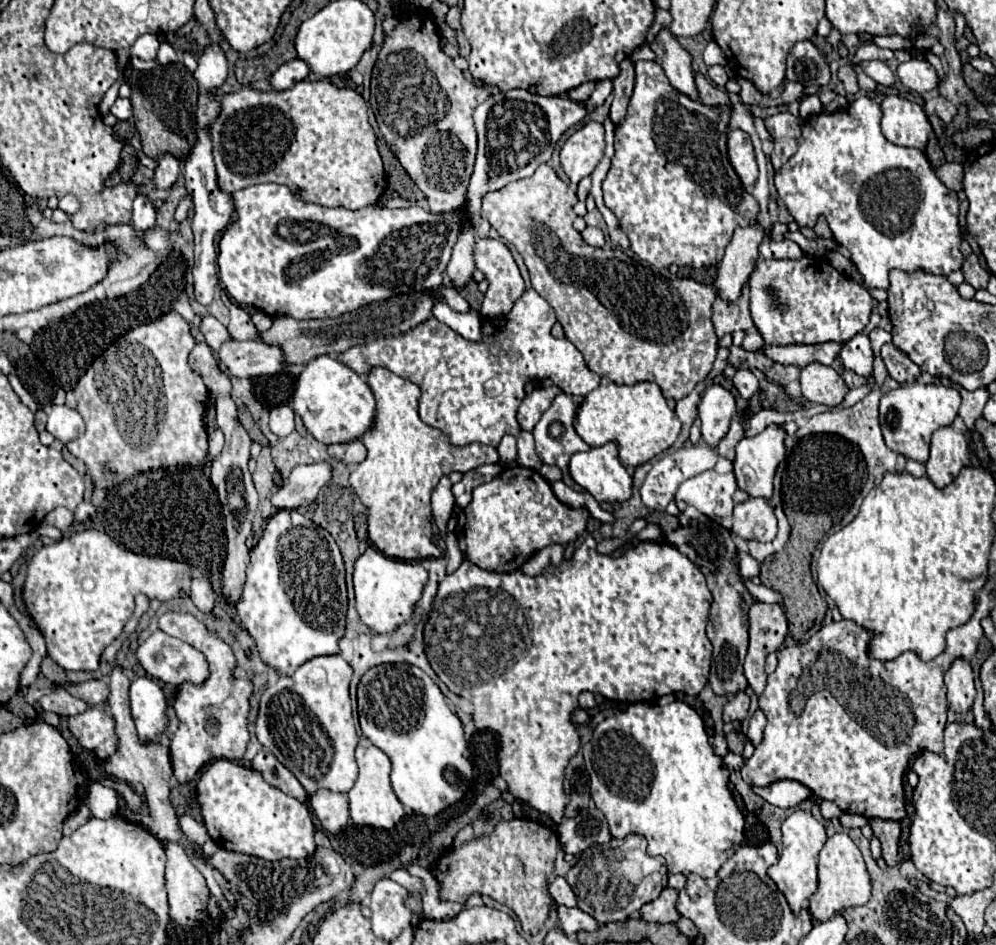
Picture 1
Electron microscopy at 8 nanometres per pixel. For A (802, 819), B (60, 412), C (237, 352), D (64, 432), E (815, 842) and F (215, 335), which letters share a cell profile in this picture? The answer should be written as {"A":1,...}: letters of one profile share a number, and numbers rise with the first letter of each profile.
{"A":1,"B":2,"C":3,"D":2,"E":1,"F":4}

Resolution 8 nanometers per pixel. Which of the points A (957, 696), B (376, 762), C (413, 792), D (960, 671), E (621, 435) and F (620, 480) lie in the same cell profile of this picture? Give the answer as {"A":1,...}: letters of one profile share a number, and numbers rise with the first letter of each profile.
{"A":1,"B":2,"C":3,"D":1,"E":4,"F":5}

